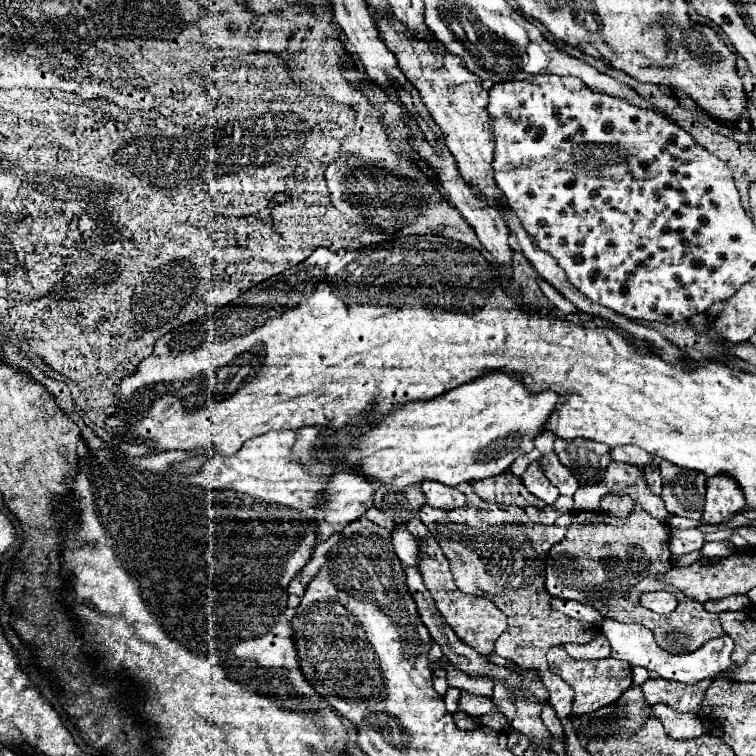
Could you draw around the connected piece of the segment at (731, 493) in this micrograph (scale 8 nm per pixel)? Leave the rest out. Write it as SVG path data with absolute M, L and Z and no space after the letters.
M709 477L703 521L707 525L727 523L733 515L741 513L745 507L745 497L739 485L731 477Z

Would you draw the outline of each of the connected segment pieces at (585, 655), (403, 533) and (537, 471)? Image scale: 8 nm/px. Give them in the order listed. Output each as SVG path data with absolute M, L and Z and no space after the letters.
M603 635L596 636L589 643L585 645L575 645L575 643L569 643L569 645L563 645L565 651L575 657L575 659L604 659L611 656L611 645Z
M399 527L399 529L393 531L393 547L395 547L395 553L397 553L397 557L401 559L403 565L411 565L411 567L419 565L417 541L405 527Z
M533 461L527 471L521 475L523 485L541 501L545 501L547 505L553 505L555 499L559 497L559 491L555 489L555 485L551 485L551 481L545 477L543 467L539 465L539 461Z

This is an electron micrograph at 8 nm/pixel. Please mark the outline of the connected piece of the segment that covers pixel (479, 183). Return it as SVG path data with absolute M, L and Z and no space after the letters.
M375 17L375 25L379 29L381 39L387 43L387 49L397 57L399 69L405 73L405 77L411 81L411 85L419 91L423 105L431 113L433 121L443 133L445 145L453 153L457 167L461 171L461 177L473 185L477 199L485 201L489 207L503 209L505 197L499 191L495 179L493 179L493 149L495 143L491 141L491 125L489 125L489 113L487 113L487 101L489 93L483 87L483 81L471 73L459 57L449 53L445 47L433 45L435 41L429 39L417 39L411 29L407 29L399 21L379 21Z

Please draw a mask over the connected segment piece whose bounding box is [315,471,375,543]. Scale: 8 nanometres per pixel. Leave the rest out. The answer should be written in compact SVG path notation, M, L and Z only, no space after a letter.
M339 471L331 477L329 485L331 489L325 493L325 503L315 510L321 522L317 525L317 543L329 539L373 507L375 483L363 479L363 475Z

